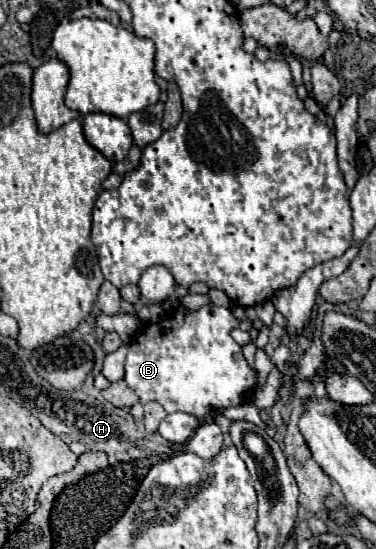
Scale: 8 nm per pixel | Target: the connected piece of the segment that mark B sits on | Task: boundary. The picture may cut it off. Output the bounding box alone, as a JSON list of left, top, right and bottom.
[124,304,256,418]

